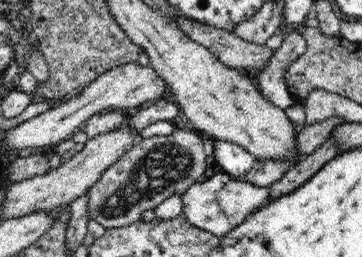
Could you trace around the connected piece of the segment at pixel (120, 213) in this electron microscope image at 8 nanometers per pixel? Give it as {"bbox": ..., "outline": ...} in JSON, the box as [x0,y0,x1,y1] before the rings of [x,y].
{"bbox":[88,128,207,229],"outline":[[[175,128],[170,136],[153,136],[133,145],[111,165],[88,190],[90,218],[106,229],[121,228],[141,219],[145,210],[155,209],[173,194],[183,194],[191,184],[206,180],[207,154],[196,130]]]}

